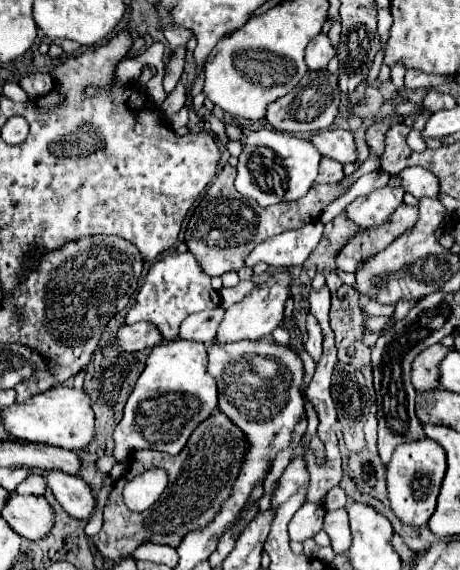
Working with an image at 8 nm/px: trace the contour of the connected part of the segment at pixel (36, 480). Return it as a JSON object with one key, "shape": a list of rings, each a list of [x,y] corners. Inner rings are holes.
{"shape":[[[31,473],[19,487],[17,487],[17,493],[23,493],[23,495],[43,495],[45,489],[43,489],[43,477],[39,473]]]}

